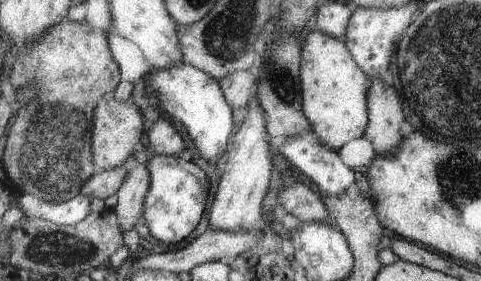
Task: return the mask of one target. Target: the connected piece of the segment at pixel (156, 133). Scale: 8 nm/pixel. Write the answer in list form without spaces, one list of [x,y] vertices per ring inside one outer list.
[[[162,116],[154,122],[152,129],[146,134],[145,145],[149,153],[162,156],[179,156],[187,147],[177,127]]]

